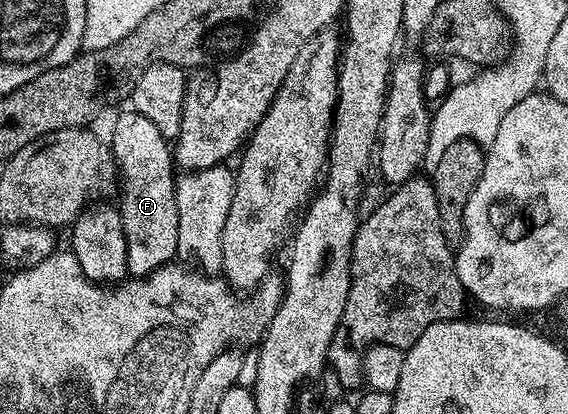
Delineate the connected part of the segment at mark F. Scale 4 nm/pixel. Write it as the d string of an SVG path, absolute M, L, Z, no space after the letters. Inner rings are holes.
M126 110L113 124L111 139L113 156L119 173L119 207L123 218L123 234L127 238L128 275L150 276L177 256L179 214L175 206L175 161L170 141L159 134L151 118Z

